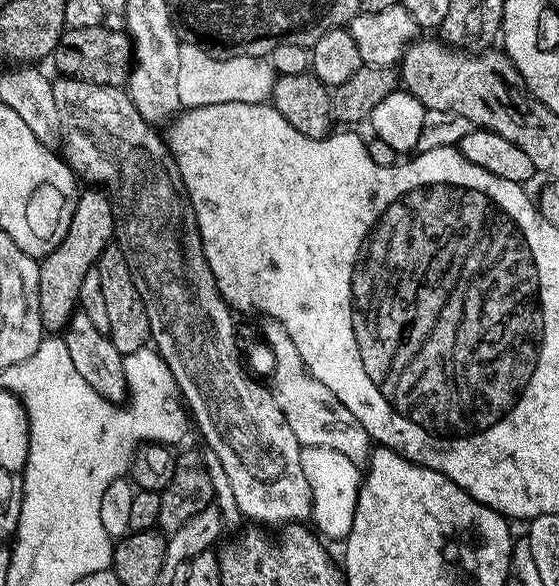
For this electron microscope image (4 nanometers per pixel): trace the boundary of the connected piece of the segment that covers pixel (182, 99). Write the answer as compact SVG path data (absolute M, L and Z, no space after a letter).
M183 44L179 47L177 64L177 96L180 107L192 110L209 104L257 104L267 102L275 87L276 73L266 57L237 56L214 58L201 46Z

